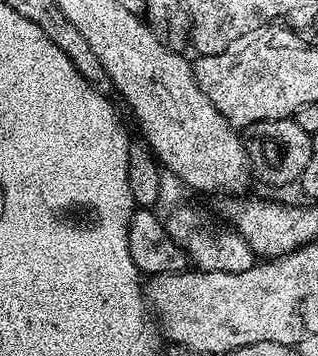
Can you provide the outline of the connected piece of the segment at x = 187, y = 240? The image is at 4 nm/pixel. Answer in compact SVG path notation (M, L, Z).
M190 204L172 209L170 217L166 216L164 220L168 235L176 246L186 252L189 263L195 269L228 274L240 274L240 270L248 270L256 262L248 242L244 242L240 233L219 219L211 209L210 212L206 208L193 208Z

